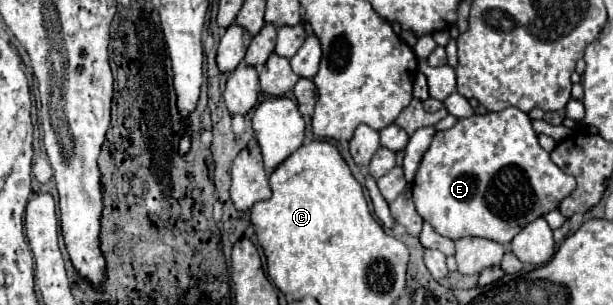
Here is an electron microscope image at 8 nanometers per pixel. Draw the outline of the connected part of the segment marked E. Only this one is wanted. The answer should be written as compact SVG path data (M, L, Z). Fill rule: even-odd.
M505 108L485 116L461 118L449 130L437 132L413 182L413 202L419 216L429 222L441 236L459 240L465 236L481 236L499 244L509 244L515 234L535 218L555 210L563 198L575 190L575 178L555 166L531 128L531 118L517 110Z

